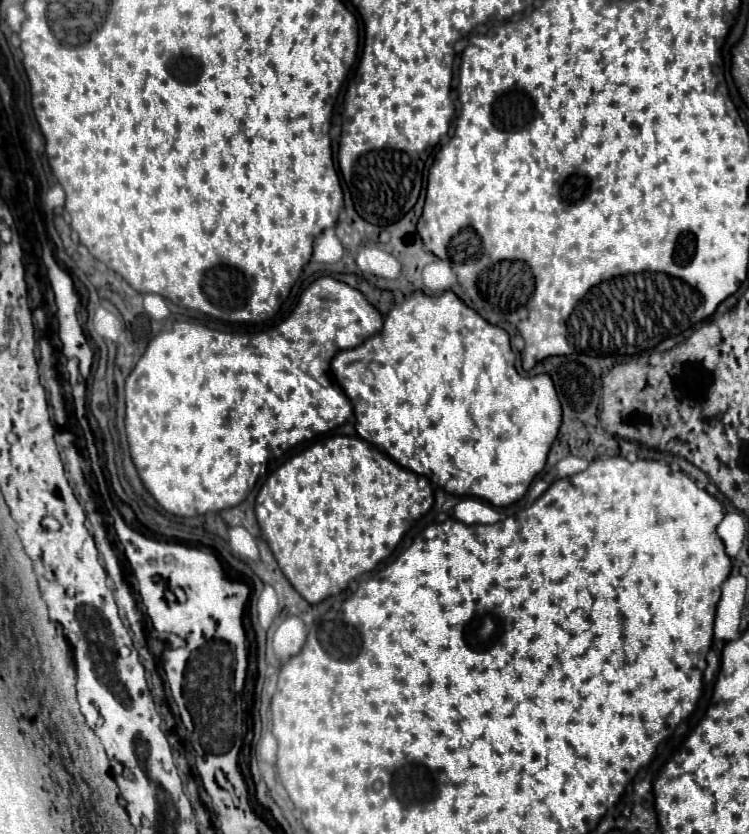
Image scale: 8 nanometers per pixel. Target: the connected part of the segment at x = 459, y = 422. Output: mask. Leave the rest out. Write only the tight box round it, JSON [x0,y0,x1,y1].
[331,290,561,506]

